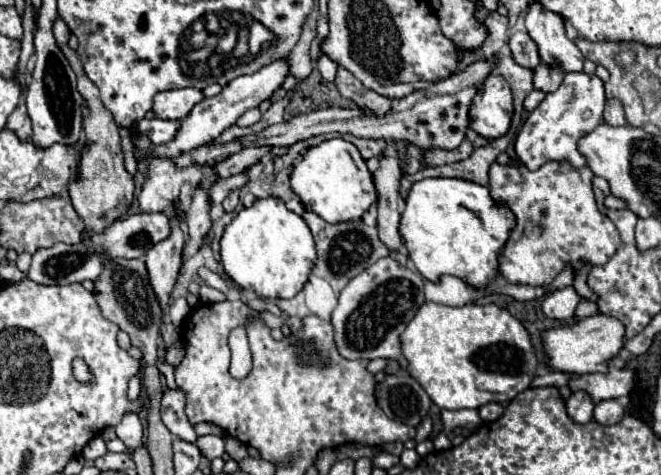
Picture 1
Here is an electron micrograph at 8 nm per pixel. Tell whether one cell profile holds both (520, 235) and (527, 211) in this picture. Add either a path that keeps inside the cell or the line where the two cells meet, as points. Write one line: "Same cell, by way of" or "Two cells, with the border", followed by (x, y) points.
Same cell, by way of (519, 234)

